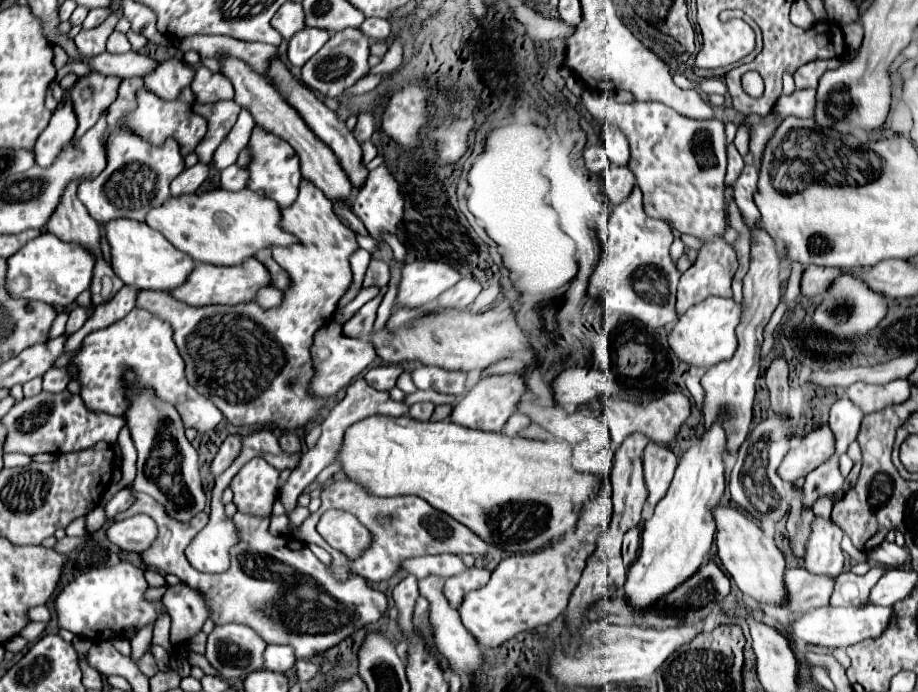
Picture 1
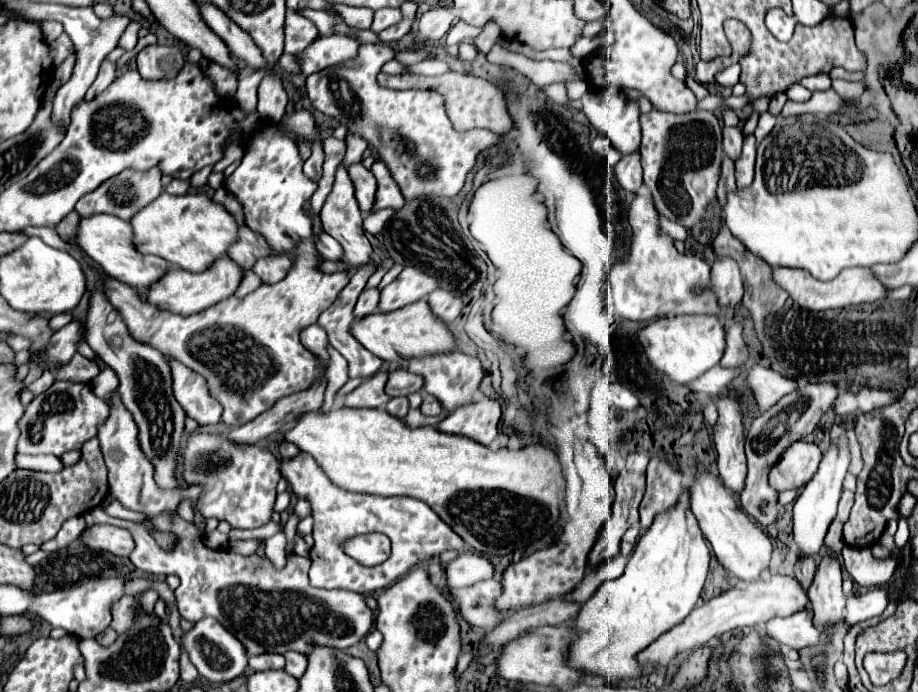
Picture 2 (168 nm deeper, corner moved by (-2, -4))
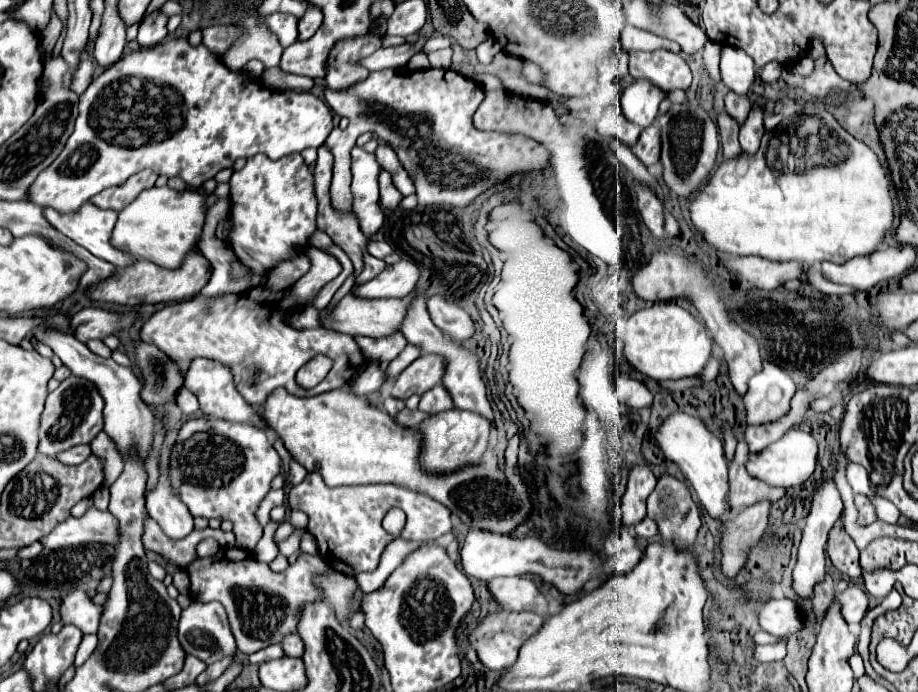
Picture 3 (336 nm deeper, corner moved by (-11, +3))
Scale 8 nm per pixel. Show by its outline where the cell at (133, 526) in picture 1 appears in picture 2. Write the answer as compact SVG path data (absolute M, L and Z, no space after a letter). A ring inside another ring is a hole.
M100 525L82 533L82 539L88 547L98 551L110 551L118 557L128 557L134 549L134 539L130 531L112 525Z

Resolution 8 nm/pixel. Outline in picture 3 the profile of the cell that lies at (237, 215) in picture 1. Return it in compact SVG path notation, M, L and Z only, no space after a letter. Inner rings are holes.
M163 186L163 188L149 188L145 192L141 192L131 204L127 204L121 212L119 212L119 218L117 218L117 224L113 228L113 234L111 234L111 246L133 256L135 260L149 260L153 264L157 264L159 268L177 268L181 266L183 258L191 252L191 248L197 244L197 240L201 238L201 230L203 230L203 222L205 222L205 206L203 206L205 198L195 192L195 190L183 190L183 192L177 192L177 190L171 190L169 186Z

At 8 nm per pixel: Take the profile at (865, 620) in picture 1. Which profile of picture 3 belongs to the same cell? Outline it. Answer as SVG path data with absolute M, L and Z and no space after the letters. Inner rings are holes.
M769 598L759 610L759 624L773 636L789 636L801 630L801 614L789 598Z

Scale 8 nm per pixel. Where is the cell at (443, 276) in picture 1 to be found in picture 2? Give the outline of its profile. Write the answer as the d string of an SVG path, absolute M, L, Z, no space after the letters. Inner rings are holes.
M404 267L396 281L380 291L380 311L390 313L420 299L426 299L432 291L438 289L438 279L416 269Z

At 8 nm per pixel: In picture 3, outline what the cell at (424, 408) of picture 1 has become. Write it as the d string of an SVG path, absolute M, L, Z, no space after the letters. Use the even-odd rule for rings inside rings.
M435 386L433 390L425 392L419 400L419 410L425 414L439 414L445 410L453 408L453 400L449 396L449 392L445 390L445 386Z

